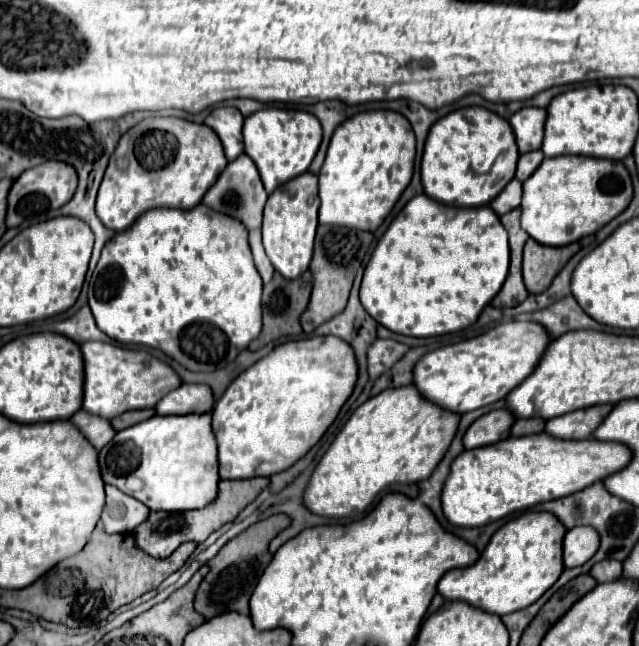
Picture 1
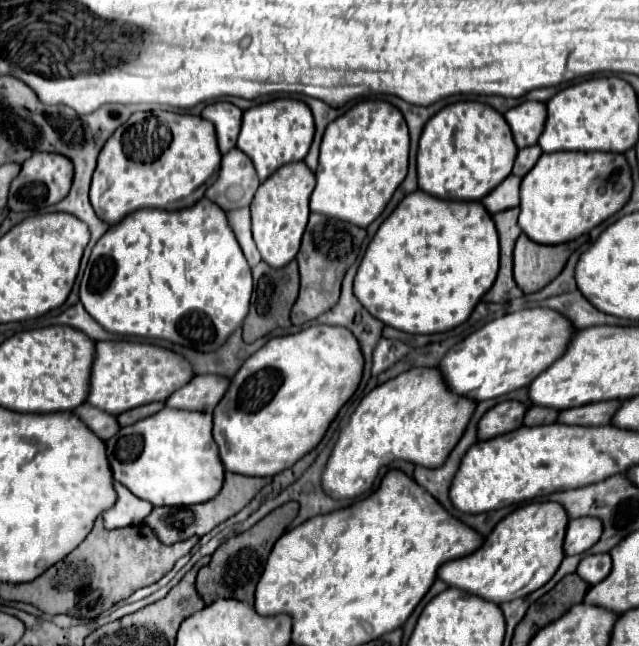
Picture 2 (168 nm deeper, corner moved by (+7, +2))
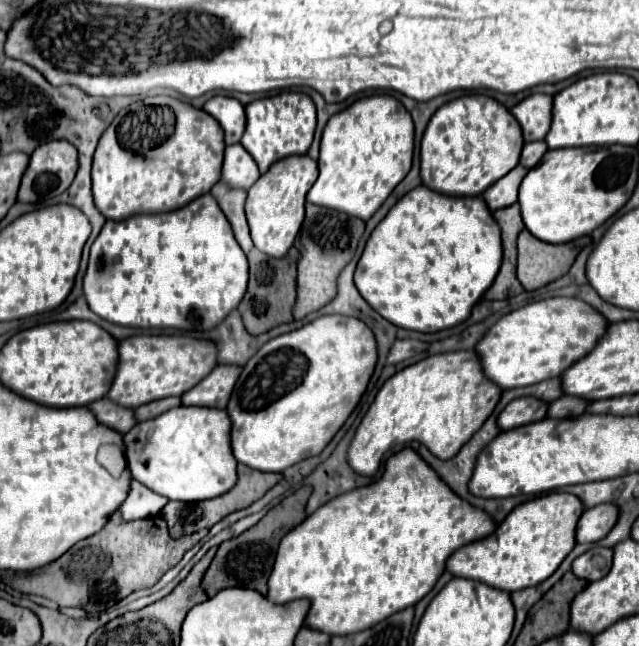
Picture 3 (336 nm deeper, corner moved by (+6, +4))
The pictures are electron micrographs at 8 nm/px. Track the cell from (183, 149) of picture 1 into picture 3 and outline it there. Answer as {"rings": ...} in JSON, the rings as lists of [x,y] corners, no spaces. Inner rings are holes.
{"rings":[[[147,97],[131,103],[113,119],[103,133],[93,157],[93,199],[101,215],[113,221],[139,213],[175,211],[191,203],[219,181],[223,165],[223,129],[203,109],[195,109],[173,97]]]}

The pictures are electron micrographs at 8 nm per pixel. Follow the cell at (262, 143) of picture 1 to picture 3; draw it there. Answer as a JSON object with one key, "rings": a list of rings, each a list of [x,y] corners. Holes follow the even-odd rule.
{"rings":[[[285,91],[273,97],[263,97],[245,107],[247,129],[241,137],[241,145],[251,153],[259,171],[265,173],[273,163],[289,155],[305,155],[315,133],[315,105],[309,95]]]}

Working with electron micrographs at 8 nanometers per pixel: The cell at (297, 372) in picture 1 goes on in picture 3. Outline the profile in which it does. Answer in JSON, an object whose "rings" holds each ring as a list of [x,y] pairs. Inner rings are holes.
{"rings":[[[317,317],[297,331],[267,341],[243,367],[227,403],[227,415],[231,419],[231,449],[235,459],[257,471],[281,473],[307,457],[319,455],[357,407],[373,375],[375,363],[375,337],[371,335],[371,329],[355,317]]]}

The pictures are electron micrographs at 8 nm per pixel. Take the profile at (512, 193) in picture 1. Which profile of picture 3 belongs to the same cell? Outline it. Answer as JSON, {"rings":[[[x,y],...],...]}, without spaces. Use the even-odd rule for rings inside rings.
{"rings":[[[517,165],[503,179],[499,179],[497,183],[493,183],[483,193],[483,199],[489,205],[489,209],[497,211],[497,209],[503,209],[503,207],[509,207],[509,205],[517,203],[517,189],[519,189],[519,185],[521,185],[521,181],[523,181],[525,175],[527,175],[527,169],[521,167],[521,165]]]}

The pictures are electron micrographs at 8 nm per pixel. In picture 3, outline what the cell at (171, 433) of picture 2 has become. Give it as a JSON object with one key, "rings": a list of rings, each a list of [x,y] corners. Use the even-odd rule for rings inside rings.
{"rings":[[[183,405],[173,407],[155,419],[137,423],[131,431],[123,435],[123,443],[131,477],[171,501],[205,501],[225,493],[235,485],[237,463],[235,457],[231,455],[229,419],[223,409],[183,407]]]}

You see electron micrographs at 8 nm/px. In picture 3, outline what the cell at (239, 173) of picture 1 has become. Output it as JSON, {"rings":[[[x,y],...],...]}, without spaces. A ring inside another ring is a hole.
{"rings":[[[229,145],[225,149],[225,163],[221,173],[221,183],[233,187],[233,189],[249,189],[259,179],[257,163],[251,159],[251,155],[243,149],[243,145]]]}

